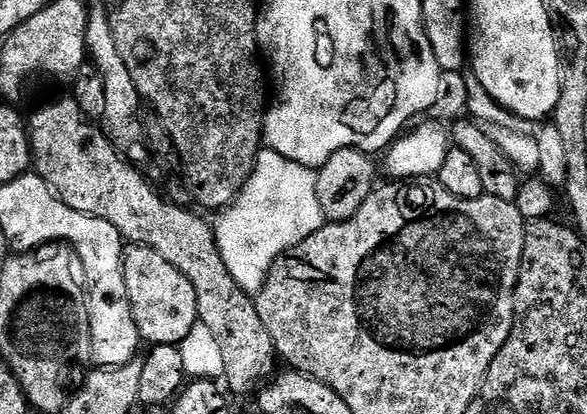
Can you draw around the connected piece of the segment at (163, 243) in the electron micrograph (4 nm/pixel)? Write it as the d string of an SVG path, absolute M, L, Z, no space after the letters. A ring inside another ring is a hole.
M68 99L45 104L33 117L28 117L36 175L42 176L71 210L111 222L119 230L122 241L142 244L155 250L155 254L163 254L195 286L197 319L200 327L215 338L219 354L223 354L223 380L229 383L228 391L234 397L252 397L274 375L279 364L277 347L271 334L267 334L267 326L263 326L263 318L259 318L254 297L231 278L231 270L227 270L223 254L219 254L210 221L208 224L203 217L184 212L179 205L164 200L133 169L136 167L109 141L104 131L79 110L76 99Z

